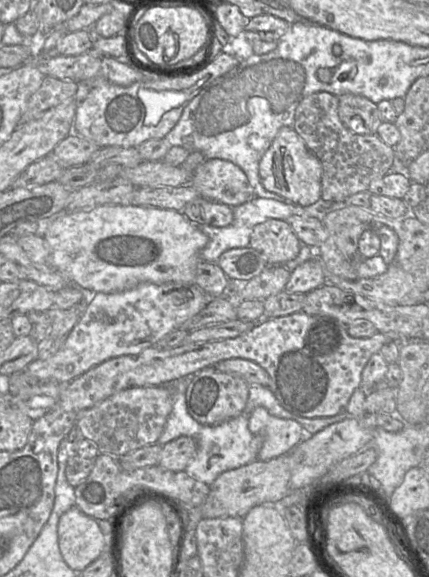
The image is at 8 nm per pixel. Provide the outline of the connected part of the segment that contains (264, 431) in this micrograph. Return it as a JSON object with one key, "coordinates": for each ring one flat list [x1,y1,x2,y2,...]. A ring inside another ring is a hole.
{"coordinates":[[262,406,256,407,250,414,248,428,263,438,258,453,261,461,288,454,306,438,305,430,297,421,278,418]]}

